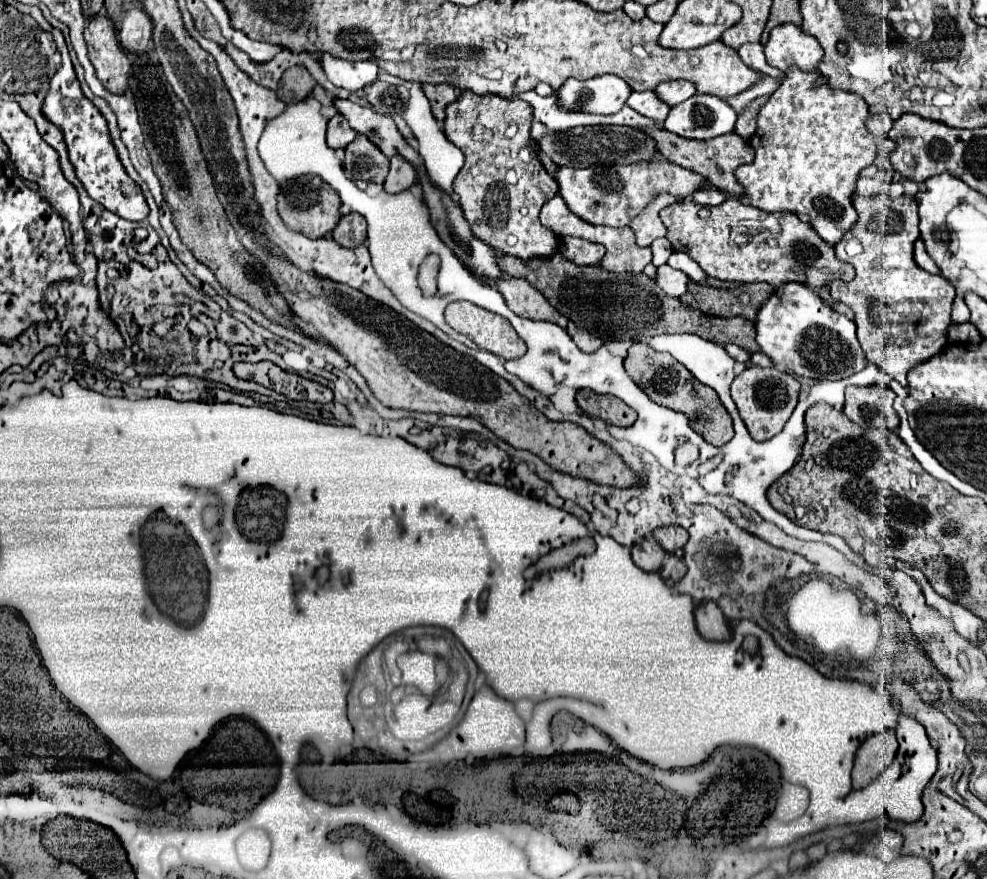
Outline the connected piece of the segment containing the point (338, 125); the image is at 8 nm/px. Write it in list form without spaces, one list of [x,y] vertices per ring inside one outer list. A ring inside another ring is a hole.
[[[335,115],[333,119],[329,119],[327,145],[331,149],[345,149],[355,137],[357,137],[357,133],[349,127],[349,123],[343,115]]]

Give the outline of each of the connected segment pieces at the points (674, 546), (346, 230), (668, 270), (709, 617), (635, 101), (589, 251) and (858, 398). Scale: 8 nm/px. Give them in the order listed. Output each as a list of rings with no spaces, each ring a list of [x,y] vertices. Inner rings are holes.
[[[659,527],[653,531],[653,537],[659,541],[659,545],[667,553],[675,553],[675,551],[683,549],[683,545],[689,539],[689,535],[683,527]]]
[[[359,213],[343,215],[333,229],[333,239],[343,247],[357,247],[367,239],[367,223]]]
[[[661,265],[659,269],[657,269],[657,285],[669,295],[669,297],[681,297],[683,293],[685,293],[685,289],[687,289],[687,281],[689,281],[689,277],[683,273],[683,271],[679,271],[679,269],[673,269],[673,267],[669,267],[669,265]]]
[[[703,603],[695,609],[695,621],[697,631],[703,639],[709,641],[729,641],[731,639],[731,627],[723,615],[723,611],[713,603]]]
[[[633,91],[629,95],[629,99],[627,99],[627,105],[631,109],[635,109],[637,113],[641,113],[645,117],[651,117],[651,119],[655,119],[659,123],[663,123],[667,113],[669,113],[669,105],[659,101],[655,91],[643,91],[643,93],[635,93]]]
[[[565,237],[561,241],[559,247],[561,255],[567,257],[567,261],[573,261],[575,265],[599,265],[599,261],[605,255],[605,247],[585,241],[585,239],[577,239],[577,237]]]
[[[877,383],[869,387],[847,387],[843,413],[863,429],[869,427],[899,427],[899,415],[893,409],[895,393],[891,387]]]

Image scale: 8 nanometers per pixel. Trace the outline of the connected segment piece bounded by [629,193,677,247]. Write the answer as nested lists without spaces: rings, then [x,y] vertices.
[[[659,193],[655,195],[655,199],[651,201],[651,205],[647,205],[633,221],[631,221],[631,229],[635,231],[635,237],[637,237],[637,243],[641,247],[645,245],[651,245],[655,239],[659,237],[665,237],[667,229],[663,227],[663,221],[659,219],[659,211],[671,203],[675,203],[677,199],[671,197],[669,193]]]

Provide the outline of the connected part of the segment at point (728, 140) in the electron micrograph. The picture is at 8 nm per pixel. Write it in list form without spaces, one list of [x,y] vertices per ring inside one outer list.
[[[643,127],[641,131],[645,131],[651,139],[655,139],[655,147],[659,149],[659,155],[663,155],[667,161],[699,173],[705,181],[709,181],[711,185],[719,187],[721,191],[725,191],[729,195],[739,197],[743,193],[743,189],[737,183],[733,171],[743,163],[751,163],[753,149],[737,133],[727,133],[723,137],[713,137],[711,141],[687,141],[687,139],[675,137],[673,133],[667,133],[667,129],[659,129],[659,127]]]

